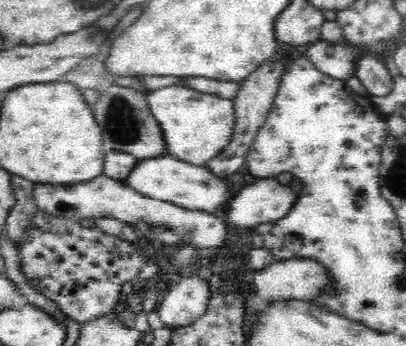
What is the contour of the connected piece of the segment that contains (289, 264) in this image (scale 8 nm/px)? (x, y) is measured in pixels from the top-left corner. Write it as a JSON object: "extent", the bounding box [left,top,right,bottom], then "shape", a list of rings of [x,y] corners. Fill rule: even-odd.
{"extent":[253,258,334,302],"shape":[[[286,258],[257,270],[253,277],[254,290],[265,302],[294,300],[308,302],[320,293],[332,293],[334,286],[326,268],[314,258]]]}

